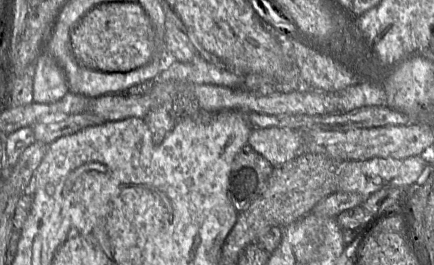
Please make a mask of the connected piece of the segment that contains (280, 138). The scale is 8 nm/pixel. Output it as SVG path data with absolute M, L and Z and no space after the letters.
M280 127L252 128L247 144L275 168L304 152L304 131Z

